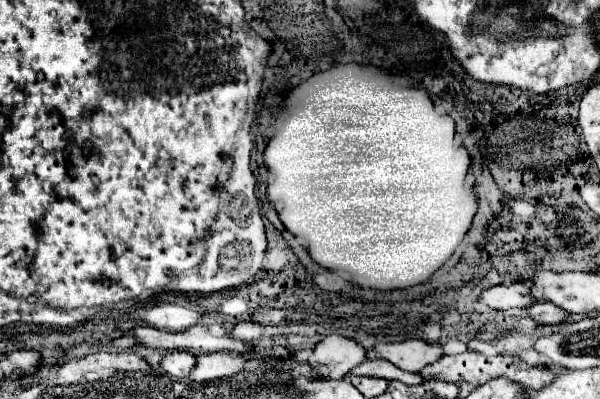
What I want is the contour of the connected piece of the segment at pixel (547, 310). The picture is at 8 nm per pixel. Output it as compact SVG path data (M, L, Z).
M536 302L528 310L530 310L532 318L542 324L560 324L560 322L568 320L568 312L552 302Z

